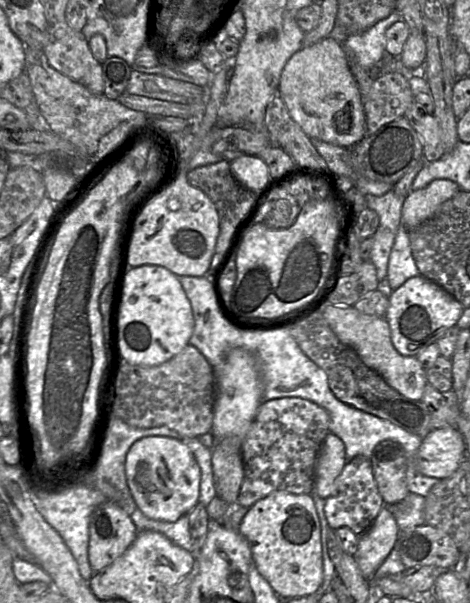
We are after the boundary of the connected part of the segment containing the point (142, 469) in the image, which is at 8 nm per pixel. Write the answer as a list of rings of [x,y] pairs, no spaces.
[[[149,436],[136,441],[126,455],[125,474],[137,508],[150,519],[175,522],[199,502],[201,470],[184,439]]]

